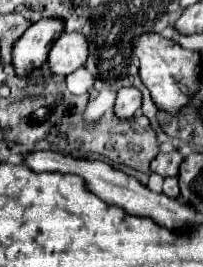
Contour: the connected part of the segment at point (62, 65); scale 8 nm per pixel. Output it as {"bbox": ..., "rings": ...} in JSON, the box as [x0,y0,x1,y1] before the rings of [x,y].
{"bbox":[48,33,88,75],"rings":[[[62,33],[54,47],[50,49],[48,67],[54,75],[70,75],[78,67],[86,63],[88,57],[88,41],[84,41],[82,33]]]}

